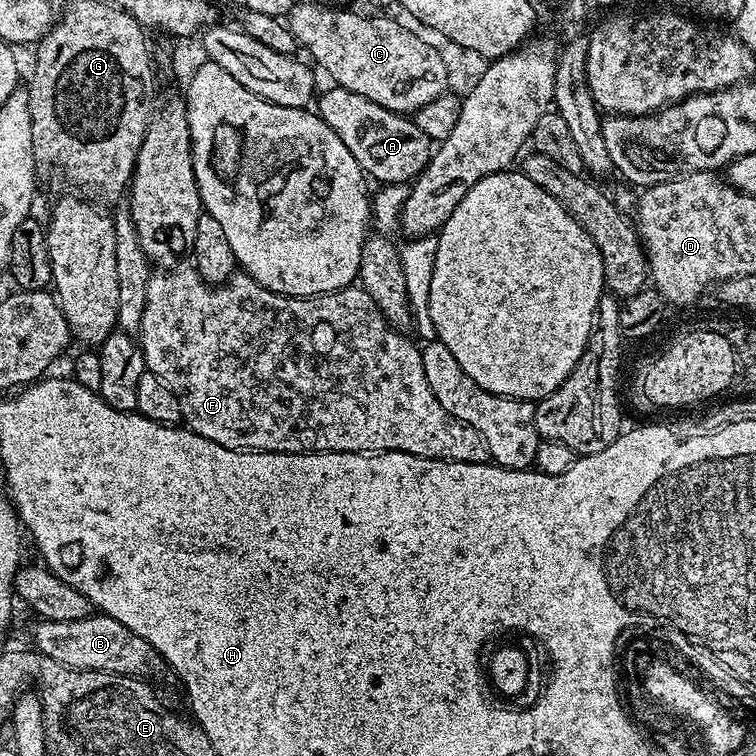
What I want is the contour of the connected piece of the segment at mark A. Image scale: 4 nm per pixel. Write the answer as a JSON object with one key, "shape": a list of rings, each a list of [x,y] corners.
{"shape":[[[332,86],[329,92],[323,92],[318,96],[320,119],[330,126],[330,130],[334,130],[334,134],[338,134],[338,138],[342,138],[342,146],[354,154],[371,179],[373,176],[380,180],[381,185],[407,185],[432,161],[434,141],[418,130],[415,119],[386,110],[378,106],[378,102],[370,102],[370,98],[362,98],[362,94],[354,94],[354,90]]]}

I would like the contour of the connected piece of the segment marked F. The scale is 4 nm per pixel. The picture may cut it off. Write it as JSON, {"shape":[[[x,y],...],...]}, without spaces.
{"shape":[[[184,267],[153,271],[146,286],[146,310],[142,310],[138,343],[144,351],[145,369],[153,372],[173,392],[180,407],[180,419],[189,432],[210,442],[218,442],[218,446],[249,452],[405,452],[431,460],[463,464],[489,463],[488,447],[482,434],[442,410],[442,402],[434,398],[434,390],[430,390],[430,382],[426,382],[426,370],[422,370],[420,348],[412,345],[403,331],[396,331],[388,324],[374,299],[361,286],[349,286],[324,296],[301,298],[266,290],[266,286],[254,282],[254,278],[247,276],[243,270],[235,271],[227,283],[208,284],[194,267]]]}

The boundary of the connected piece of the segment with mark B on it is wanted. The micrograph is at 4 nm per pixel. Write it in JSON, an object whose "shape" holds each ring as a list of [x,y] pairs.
{"shape":[[[91,614],[77,621],[48,621],[41,619],[32,632],[35,651],[46,658],[54,658],[56,664],[67,668],[78,668],[86,672],[113,672],[115,676],[131,676],[145,678],[147,681],[172,680],[174,673],[168,664],[146,642],[146,638],[138,638],[122,622],[103,614]]]}

